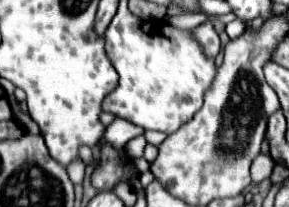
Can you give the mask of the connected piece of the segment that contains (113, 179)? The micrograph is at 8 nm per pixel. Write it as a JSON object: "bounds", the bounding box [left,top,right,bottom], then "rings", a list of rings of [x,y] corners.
{"bounds":[92,145,136,191],"rings":[[[104,145],[98,169],[92,175],[92,185],[102,189],[102,191],[112,191],[116,183],[128,181],[128,177],[132,173],[136,173],[132,161],[130,161],[128,167],[122,167],[122,163],[118,159],[118,153],[112,149],[112,145]]]}

